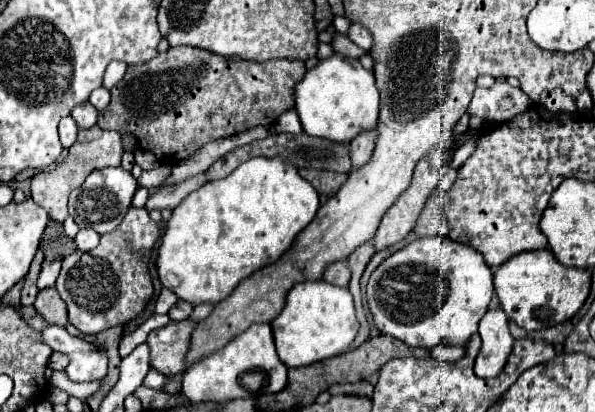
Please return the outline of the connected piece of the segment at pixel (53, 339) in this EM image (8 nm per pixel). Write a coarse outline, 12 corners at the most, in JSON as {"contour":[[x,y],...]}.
{"contour":[[53,324],[41,336],[69,356],[73,382],[107,376],[105,346],[71,336]]}

